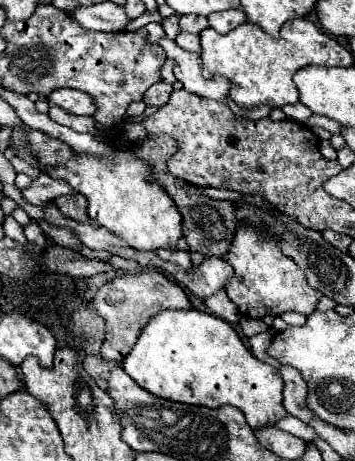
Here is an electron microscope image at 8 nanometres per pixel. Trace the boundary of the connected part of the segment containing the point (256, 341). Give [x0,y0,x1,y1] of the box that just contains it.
[249,331,282,366]

